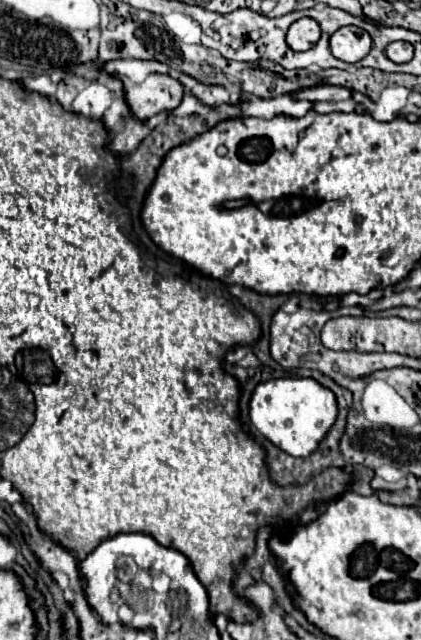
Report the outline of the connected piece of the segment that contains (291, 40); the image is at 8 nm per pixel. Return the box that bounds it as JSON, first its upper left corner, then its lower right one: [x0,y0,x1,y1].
[286,17,320,51]

